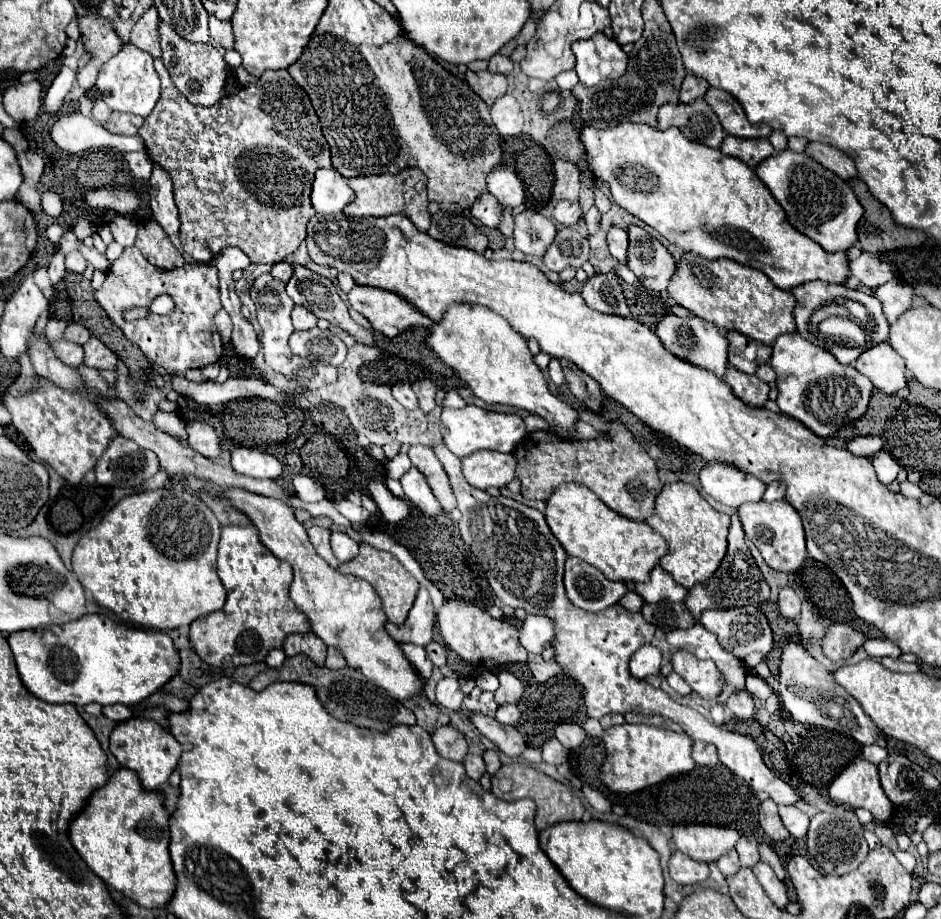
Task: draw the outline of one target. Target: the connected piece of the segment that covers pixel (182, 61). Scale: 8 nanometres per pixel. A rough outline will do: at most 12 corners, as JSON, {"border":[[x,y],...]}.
{"border":[[159,26],[163,64],[199,106],[223,96],[227,64],[211,44]]}

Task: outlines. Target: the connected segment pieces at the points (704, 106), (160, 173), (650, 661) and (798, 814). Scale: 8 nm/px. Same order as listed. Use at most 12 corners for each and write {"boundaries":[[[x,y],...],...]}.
{"boundaries":[[[703,98],[663,104],[659,130],[677,126],[685,138],[719,148],[719,118]],[[153,162],[149,196],[153,218],[179,234],[171,174]],[[639,648],[629,660],[635,678],[659,674],[661,652]],[[779,806],[779,816],[793,838],[805,838],[807,814],[797,806]]]}

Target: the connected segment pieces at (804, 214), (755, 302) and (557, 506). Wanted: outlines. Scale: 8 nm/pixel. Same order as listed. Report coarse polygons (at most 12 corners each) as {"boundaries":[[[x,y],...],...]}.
{"boundaries":[[[803,152],[755,170],[825,252],[857,242],[849,184]],[[685,252],[679,306],[767,346],[797,330],[795,296],[733,260]],[[583,484],[559,486],[545,520],[569,556],[643,582],[667,542]]]}

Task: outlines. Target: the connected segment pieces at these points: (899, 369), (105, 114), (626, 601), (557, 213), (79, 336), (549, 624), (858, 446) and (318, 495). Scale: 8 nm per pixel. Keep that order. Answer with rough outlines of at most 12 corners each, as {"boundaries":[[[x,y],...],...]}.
{"boundaries":[[[887,342],[855,368],[889,396],[907,388],[905,360]],[[97,100],[93,106],[93,116],[99,122],[111,118],[111,108]],[[633,590],[619,600],[625,610],[639,612],[643,598]],[[559,202],[553,218],[559,226],[577,224],[579,202]],[[69,324],[63,338],[83,346],[91,332],[81,324]],[[527,616],[521,644],[541,654],[555,640],[549,616]],[[859,436],[847,442],[847,450],[873,456],[883,448],[881,438]],[[295,476],[295,496],[321,502],[323,486],[309,476]]]}

